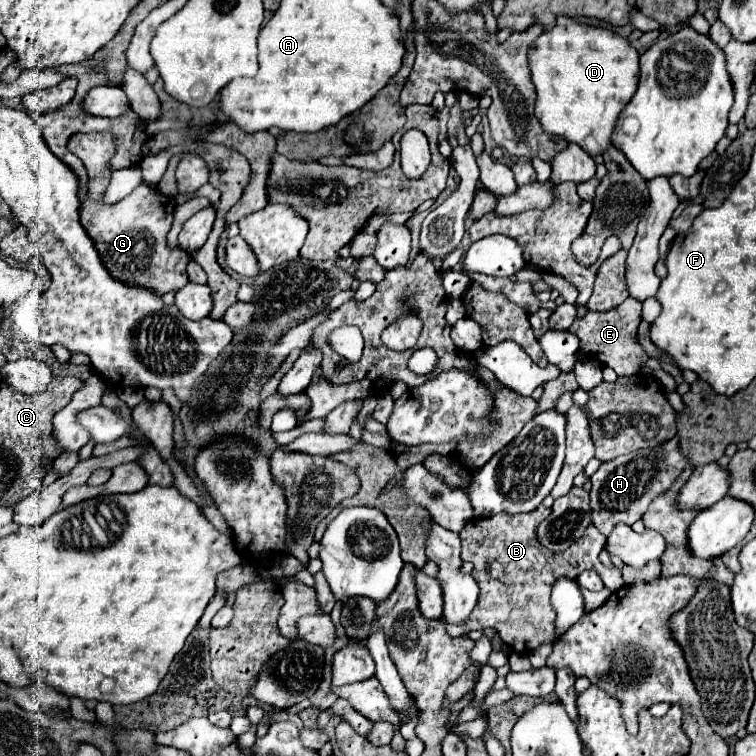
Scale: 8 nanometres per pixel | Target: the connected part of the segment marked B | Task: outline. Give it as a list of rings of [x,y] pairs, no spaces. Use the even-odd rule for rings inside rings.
[[[540,505],[540,509],[534,509],[532,513],[474,517],[460,531],[462,557],[464,561],[472,561],[472,577],[480,585],[478,605],[472,611],[468,629],[494,627],[502,641],[516,653],[530,653],[544,643],[554,643],[556,611],[550,607],[550,587],[558,577],[578,577],[582,571],[594,569],[608,589],[618,591],[624,587],[620,569],[608,569],[598,559],[600,549],[606,545],[606,537],[594,525],[590,525],[584,531],[584,537],[564,553],[552,553],[540,545],[536,529],[548,513],[550,509]]]

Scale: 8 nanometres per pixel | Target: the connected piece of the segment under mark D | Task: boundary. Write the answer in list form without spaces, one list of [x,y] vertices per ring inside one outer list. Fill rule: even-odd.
[[[558,17],[556,25],[538,37],[530,51],[530,71],[538,93],[536,117],[542,129],[578,143],[592,157],[602,155],[612,145],[610,135],[620,111],[636,93],[638,59],[640,53],[614,31]]]

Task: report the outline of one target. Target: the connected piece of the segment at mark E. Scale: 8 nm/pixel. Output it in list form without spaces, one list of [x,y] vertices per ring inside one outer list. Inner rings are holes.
[[[628,297],[616,309],[610,309],[604,313],[588,311],[584,319],[576,319],[570,329],[574,329],[574,333],[580,337],[580,351],[584,355],[596,357],[602,365],[612,367],[618,375],[636,375],[640,365],[648,361],[648,355],[636,337],[640,321],[642,321],[642,303]]]

